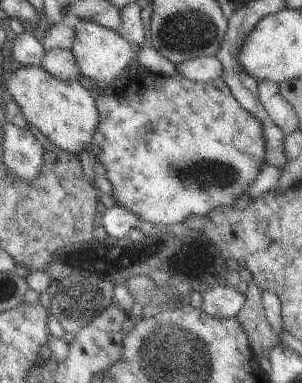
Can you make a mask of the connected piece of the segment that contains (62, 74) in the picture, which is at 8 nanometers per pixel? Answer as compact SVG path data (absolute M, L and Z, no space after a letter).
M54 48L46 51L42 63L40 64L51 76L62 81L76 80L83 82L83 84L90 90L92 88L83 76L80 74L77 66L74 52L69 49Z

